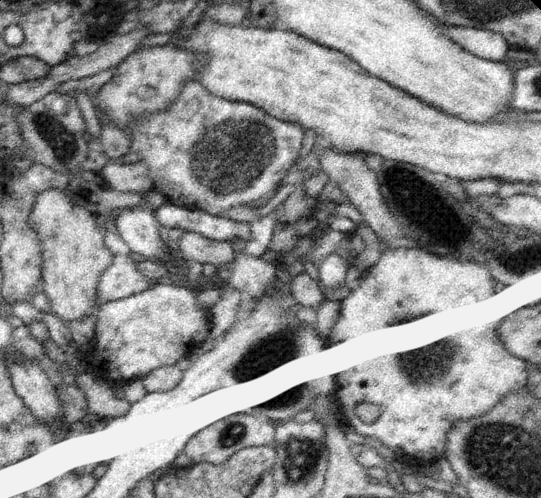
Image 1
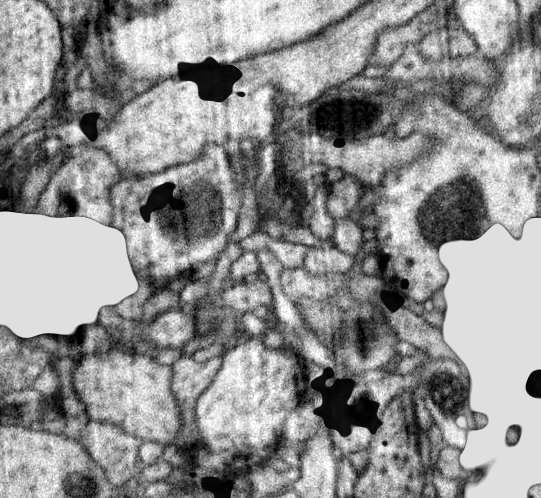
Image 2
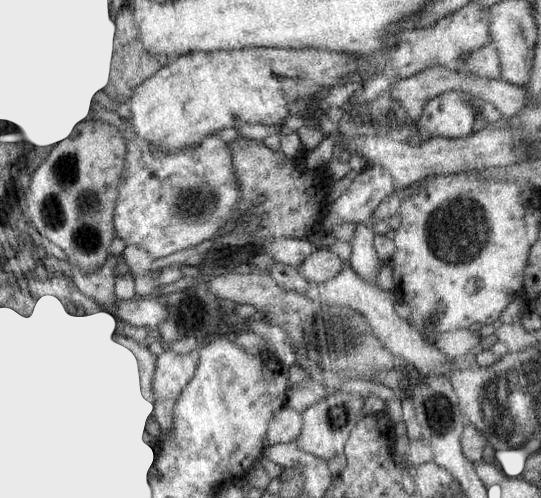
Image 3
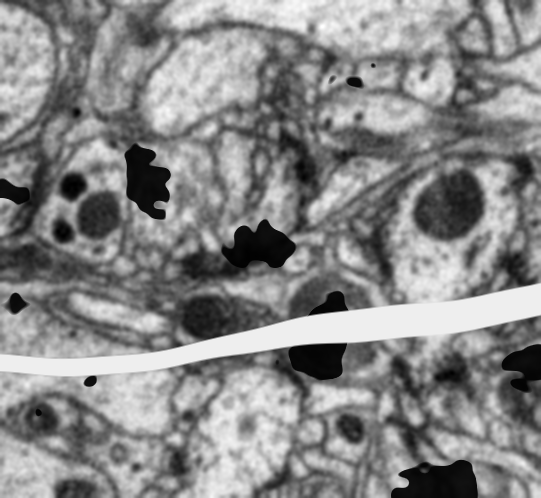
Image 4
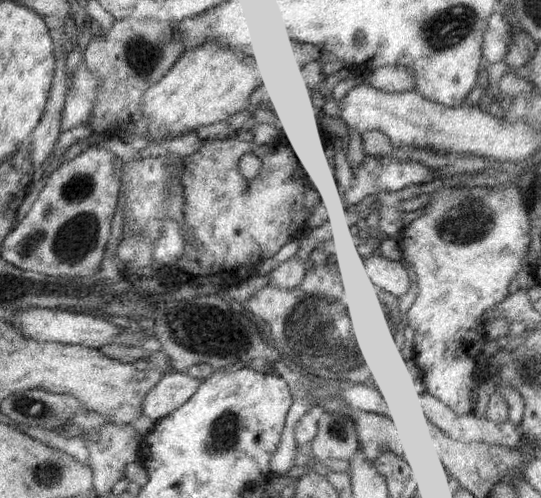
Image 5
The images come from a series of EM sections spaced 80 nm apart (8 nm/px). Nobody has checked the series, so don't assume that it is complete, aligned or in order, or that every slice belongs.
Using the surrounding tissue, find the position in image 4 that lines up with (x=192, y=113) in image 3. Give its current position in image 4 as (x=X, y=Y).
(x=184, y=106)

